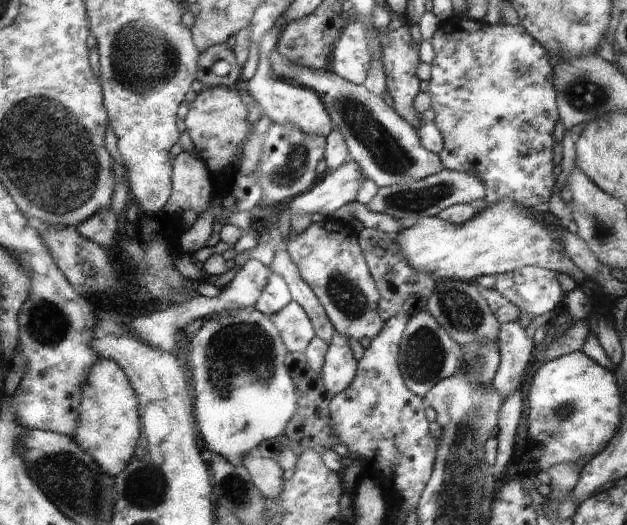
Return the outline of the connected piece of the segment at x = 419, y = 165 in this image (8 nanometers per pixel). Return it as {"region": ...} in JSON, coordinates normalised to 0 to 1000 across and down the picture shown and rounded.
{"region":[[[440,95],[432,107],[435,135],[445,149],[491,166],[514,187],[533,242],[547,255],[557,299],[571,310],[582,335],[604,356],[656,349],[683,339],[707,322],[700,295],[676,282],[662,244],[648,232],[609,185],[593,179],[581,162],[549,152],[530,133],[478,130],[455,116]]]}

